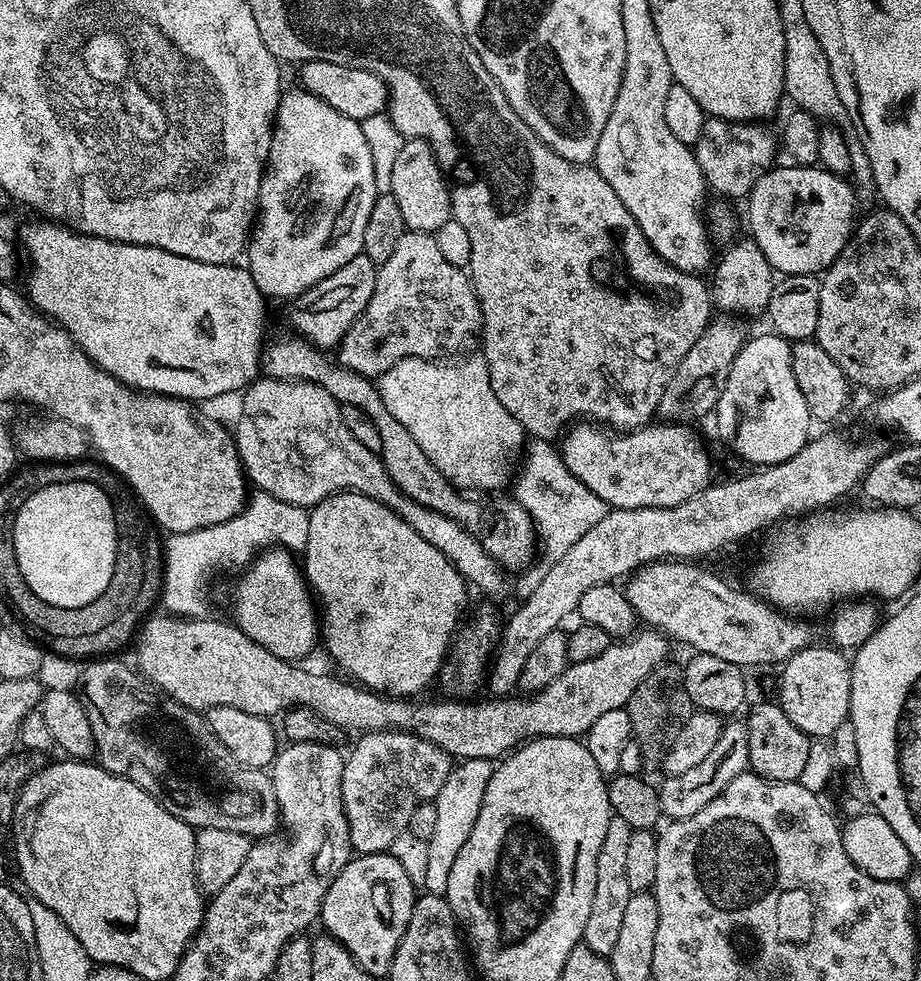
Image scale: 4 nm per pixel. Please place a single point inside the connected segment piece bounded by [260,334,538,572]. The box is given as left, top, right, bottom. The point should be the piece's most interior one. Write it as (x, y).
(503, 527)

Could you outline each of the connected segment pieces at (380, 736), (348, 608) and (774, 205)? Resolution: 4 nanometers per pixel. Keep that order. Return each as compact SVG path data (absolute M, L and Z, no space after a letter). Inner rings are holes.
M366 732L357 740L360 741L353 746L352 753L344 756L342 770L342 806L348 823L348 843L356 854L387 852L400 835L407 833L414 806L435 801L442 782L446 782L452 772L454 760L429 740L409 732Z
M336 492L333 496L327 496L309 511L309 533L306 534L306 546L302 553L302 571L313 597L318 601L318 632L322 637L322 648L324 644L329 658L345 672L341 673L349 681L367 688L369 692L379 692L389 698L416 698L431 680L435 681L439 677L449 655L450 645L461 627L470 588L458 569L448 561L446 554L430 546L430 542L422 539L397 512L390 511L382 502L363 496L361 492Z
M791 166L792 168L773 167L767 172L763 172L754 182L752 193L746 198L748 204L748 228L750 238L754 242L758 242L758 246L762 250L762 254L766 254L769 258L777 258L776 256L828 256L827 258L835 258L843 248L848 244L848 238L854 231L854 219L852 215L858 212L858 201L855 191L847 179L843 175L835 172L828 172L822 166Z

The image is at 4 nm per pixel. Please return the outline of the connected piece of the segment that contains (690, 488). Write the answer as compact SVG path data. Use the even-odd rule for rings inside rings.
M576 422L563 433L562 455L570 474L590 486L594 494L608 503L609 509L673 508L686 502L686 498L694 498L694 494L707 488L713 479L708 448L694 429L687 424L652 422L635 430L609 430L592 422Z

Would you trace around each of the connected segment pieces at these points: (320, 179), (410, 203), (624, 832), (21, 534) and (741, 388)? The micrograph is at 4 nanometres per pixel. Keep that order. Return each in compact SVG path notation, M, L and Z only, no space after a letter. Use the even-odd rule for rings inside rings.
M299 86L293 88L293 92L285 91L281 95L276 111L270 154L260 183L258 219L246 249L246 267L260 293L266 298L272 299L273 296L285 302L330 278L330 274L342 270L342 266L363 253L366 218L370 218L370 210L374 210L378 195L374 182L374 158L370 158L370 146L362 134L360 121L338 114L334 106L326 106L322 98Z
M405 139L402 150L398 150L398 159L394 161L390 194L394 202L398 202L398 210L402 212L402 222L407 231L434 234L442 222L452 219L450 184L445 173L440 171L436 155L432 153L427 140Z
M613 815L610 826L606 826L606 838L602 838L602 846L598 849L598 874L594 878L594 898L590 906L590 915L586 918L582 942L599 956L611 957L614 945L618 942L626 905L630 903L633 894L626 879L627 849L633 830L630 822L626 822L626 818Z
M75 480L31 492L22 510L16 512L12 533L20 573L26 578L26 586L34 590L36 600L50 602L50 606L77 608L94 602L110 586L116 561L116 510L113 497L97 484Z
M767 334L768 336L756 336L745 339L739 354L734 358L734 366L730 366L730 378L726 378L726 386L722 390L722 398L718 398L716 403L716 411L714 413L714 421L716 420L716 428L720 431L720 436L726 443L744 460L752 463L752 466L767 466L769 464L781 464L788 461L808 443L810 433L808 427L813 427L814 421L810 410L806 406L806 398L802 398L802 390L798 390L798 382L794 379L794 370L790 366L790 358L792 357L792 344L775 334Z

